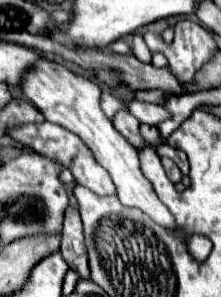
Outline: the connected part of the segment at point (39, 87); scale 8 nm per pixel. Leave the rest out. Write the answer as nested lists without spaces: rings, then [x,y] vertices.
[[[41,59],[23,77],[21,89],[33,101],[33,105],[45,115],[47,121],[69,129],[71,133],[79,135],[85,141],[85,145],[95,153],[97,163],[109,171],[115,187],[117,187],[117,195],[119,195],[123,205],[139,207],[147,215],[151,215],[159,225],[169,227],[169,229],[173,227],[171,213],[157,199],[151,183],[143,177],[143,173],[139,169],[137,149],[113,127],[113,123],[101,111],[101,107],[99,107],[101,89],[99,89],[99,85],[95,81],[83,77],[81,73],[71,71],[69,67],[63,67],[63,65],[57,65],[53,61]]]

